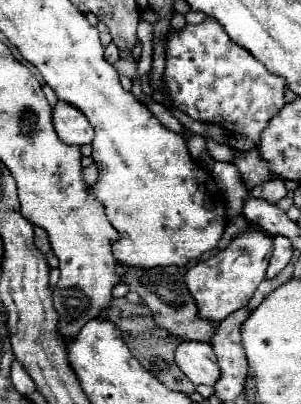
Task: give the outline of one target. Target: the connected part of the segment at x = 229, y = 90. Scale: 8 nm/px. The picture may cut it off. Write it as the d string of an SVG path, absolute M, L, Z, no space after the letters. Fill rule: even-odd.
M213 20L191 26L183 32L167 36L167 68L165 86L175 108L189 114L193 120L219 124L233 130L233 136L259 140L265 124L285 106L285 80L271 74L251 52L233 44L225 30Z

